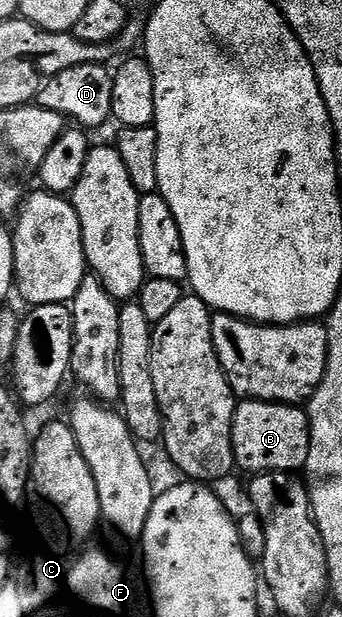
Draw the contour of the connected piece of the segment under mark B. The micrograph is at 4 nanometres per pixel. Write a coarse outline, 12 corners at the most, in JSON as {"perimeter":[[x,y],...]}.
{"perimeter":[[241,401],[237,463],[296,472],[312,433],[299,405]]}

